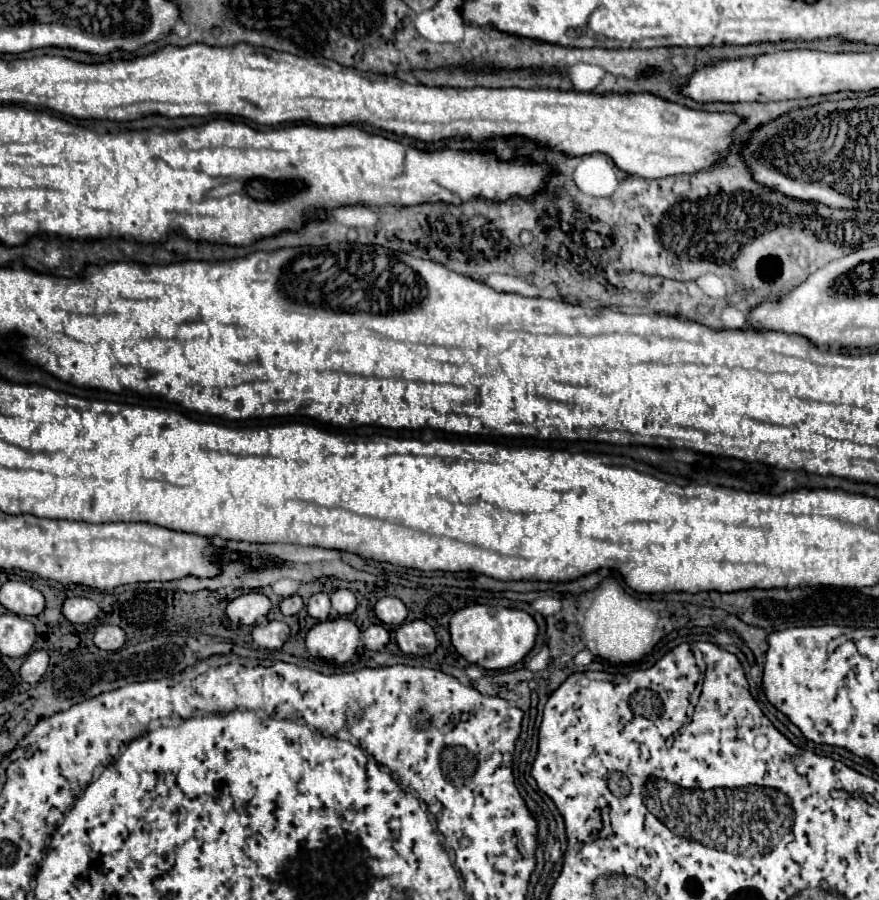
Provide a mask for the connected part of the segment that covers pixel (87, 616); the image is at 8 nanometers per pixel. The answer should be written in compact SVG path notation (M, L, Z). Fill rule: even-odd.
M68 598L62 606L62 612L72 624L88 624L98 616L100 608L90 598Z

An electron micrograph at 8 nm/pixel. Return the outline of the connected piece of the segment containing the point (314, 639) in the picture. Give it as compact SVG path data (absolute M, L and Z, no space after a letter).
M348 618L318 622L306 634L306 648L314 658L324 658L336 664L348 662L360 644L360 630Z

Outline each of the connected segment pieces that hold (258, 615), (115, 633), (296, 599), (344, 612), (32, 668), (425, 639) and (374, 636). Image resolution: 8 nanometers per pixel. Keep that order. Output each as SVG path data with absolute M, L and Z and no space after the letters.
M250 592L232 600L226 608L226 614L234 624L250 626L262 620L268 614L268 610L270 610L270 600L264 594Z
M100 626L94 634L94 644L100 650L120 650L126 642L126 634L120 626Z
M294 594L294 596L290 596L290 598L284 598L284 600L280 602L280 610L282 610L284 616L294 616L294 614L298 614L298 612L302 610L302 606L304 606L304 602L302 602L302 598L300 598L298 594Z
M336 590L332 594L332 608L340 614L340 616L348 616L356 610L358 602L356 602L356 596L350 592L350 590Z
M34 650L26 656L26 660L20 668L20 676L24 682L36 684L44 676L46 668L48 668L48 654L44 650Z
M412 620L402 624L396 630L396 642L404 654L414 654L414 656L432 654L438 646L432 626L424 620Z
M372 624L364 634L362 634L362 644L368 650L382 650L390 640L390 634L380 626L380 624Z

